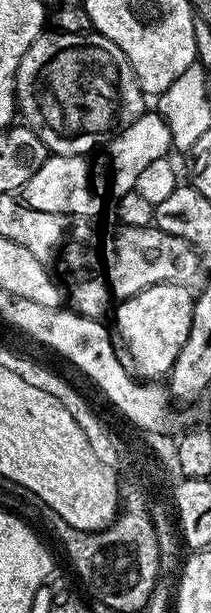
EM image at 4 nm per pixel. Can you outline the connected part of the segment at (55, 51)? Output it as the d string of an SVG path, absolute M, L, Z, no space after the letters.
M45 31L26 51L20 60L20 73L32 77L32 89L36 92L36 105L44 125L56 137L47 138L48 148L58 157L82 157L92 155L96 148L107 146L119 137L146 112L146 94L136 77L134 67L126 55L110 39L98 32L61 33Z

